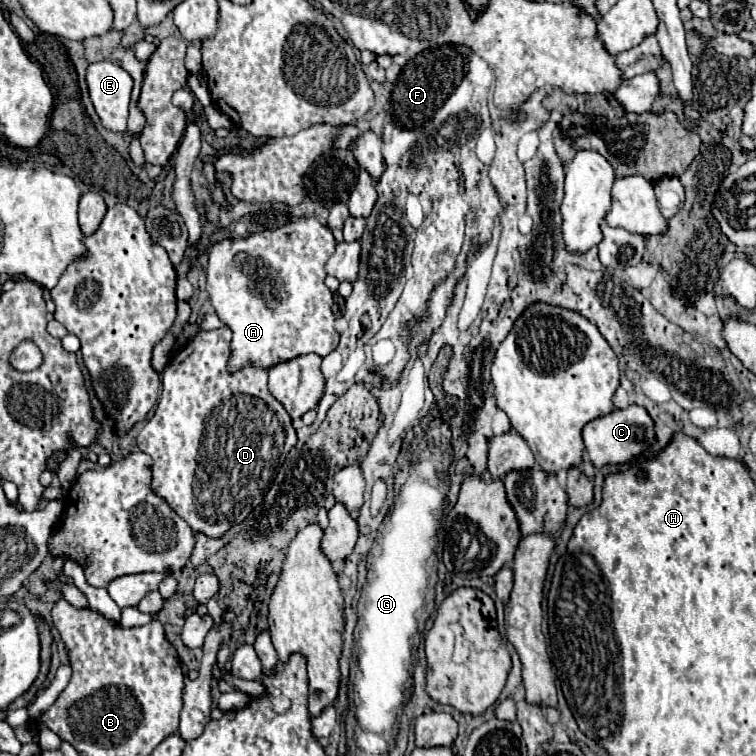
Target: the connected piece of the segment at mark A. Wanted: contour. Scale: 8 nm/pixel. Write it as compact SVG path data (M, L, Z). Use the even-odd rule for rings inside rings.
M307 217L273 231L253 233L245 239L223 239L209 247L205 267L209 299L219 319L233 331L229 371L237 371L245 365L259 365L269 369L279 361L287 361L303 353L317 353L325 357L339 345L335 317L331 311L333 293L325 285L325 261L329 259L329 253L335 251L335 245L337 241L331 229L321 225L315 217ZM241 253L245 255L245 261L239 261Z

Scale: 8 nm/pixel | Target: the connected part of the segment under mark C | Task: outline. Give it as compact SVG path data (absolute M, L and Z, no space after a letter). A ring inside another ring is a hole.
M629 405L627 409L615 409L599 419L589 421L583 427L583 441L585 449L589 453L591 463L601 469L605 465L621 465L631 461L635 455L639 455L651 441L653 441L653 419L649 413L639 405Z

